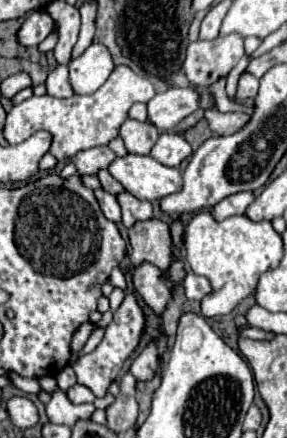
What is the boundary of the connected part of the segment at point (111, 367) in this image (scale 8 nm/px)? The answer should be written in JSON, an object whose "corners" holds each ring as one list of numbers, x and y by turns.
{"corners":[[126,294,124,302,120,304,120,308,114,312,114,318,112,322,106,326,106,336,102,338,102,342,90,352,90,354,84,354,80,356,76,362,74,362,74,372,76,372,76,378,78,378,78,384,82,386,88,386,96,398,104,398,106,396,106,390,108,386,116,380,116,376,120,374,122,370,122,364,124,360,134,352,134,348,138,346,138,340,140,340,140,334,142,334,142,328,144,328,144,314,134,298,134,294]]}

